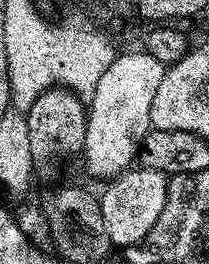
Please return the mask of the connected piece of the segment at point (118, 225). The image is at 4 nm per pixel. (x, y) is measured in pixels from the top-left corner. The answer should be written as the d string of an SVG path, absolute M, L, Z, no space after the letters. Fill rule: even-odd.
M134 166L105 185L107 188L103 193L101 192L99 199L104 228L113 247L130 247L147 236L148 230L152 230L152 226L160 218L164 202L167 200L168 184L167 173Z

